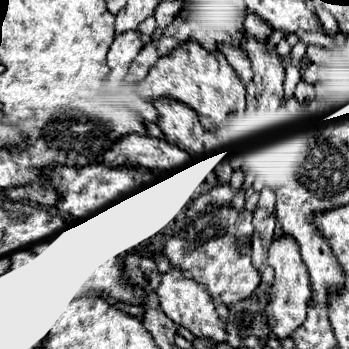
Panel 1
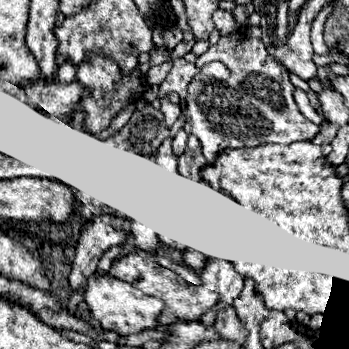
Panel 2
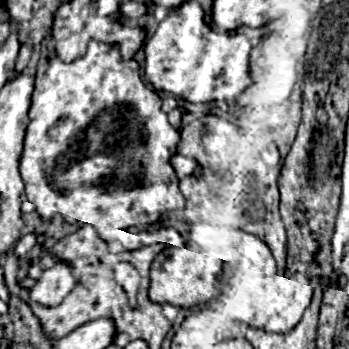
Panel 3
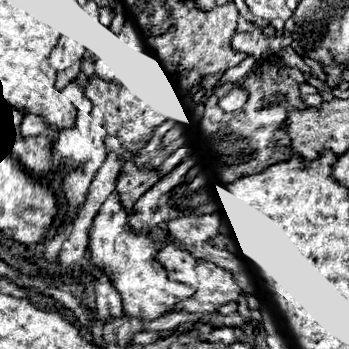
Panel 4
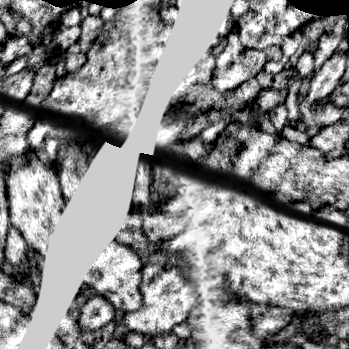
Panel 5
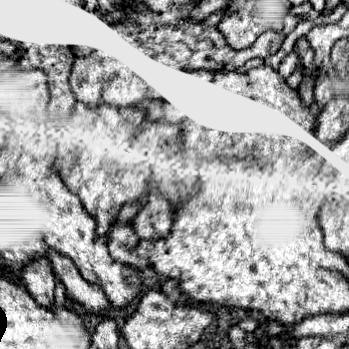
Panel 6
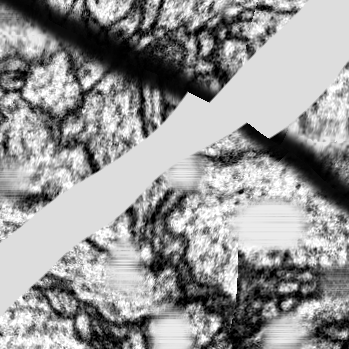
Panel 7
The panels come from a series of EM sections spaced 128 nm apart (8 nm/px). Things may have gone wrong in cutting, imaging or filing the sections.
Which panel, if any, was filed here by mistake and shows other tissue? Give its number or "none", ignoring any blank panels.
3

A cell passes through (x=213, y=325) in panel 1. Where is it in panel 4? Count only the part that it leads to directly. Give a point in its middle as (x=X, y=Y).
(x=128, y=258)

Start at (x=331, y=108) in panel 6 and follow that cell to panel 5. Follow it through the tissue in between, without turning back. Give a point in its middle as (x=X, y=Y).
(x=332, y=141)

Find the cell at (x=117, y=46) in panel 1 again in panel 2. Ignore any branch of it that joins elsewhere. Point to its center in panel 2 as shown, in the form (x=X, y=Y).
(x=41, y=40)

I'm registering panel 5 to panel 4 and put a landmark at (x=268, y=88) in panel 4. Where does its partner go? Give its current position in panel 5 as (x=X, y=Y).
(x=260, y=126)

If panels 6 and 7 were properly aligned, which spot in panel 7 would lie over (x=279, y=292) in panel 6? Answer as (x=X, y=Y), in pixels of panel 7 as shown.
(x=318, y=245)

